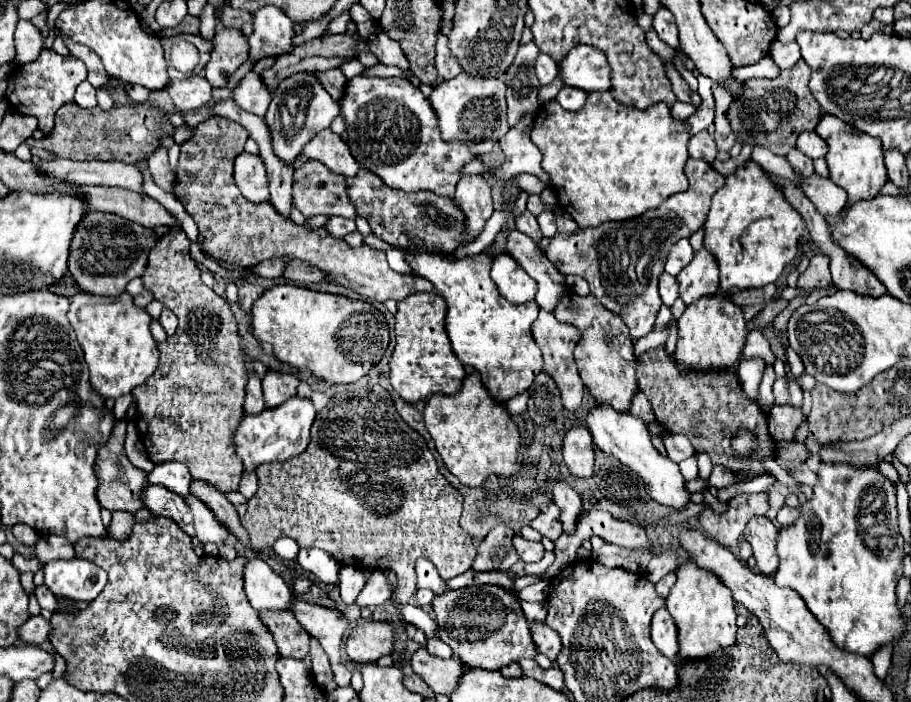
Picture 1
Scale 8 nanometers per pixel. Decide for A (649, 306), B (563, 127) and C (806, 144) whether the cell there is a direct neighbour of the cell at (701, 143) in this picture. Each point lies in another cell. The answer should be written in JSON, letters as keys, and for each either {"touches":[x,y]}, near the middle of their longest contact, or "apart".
{"A":{"touches":[702,159]},"B":{"touches":[687,147]},"C":"apart"}

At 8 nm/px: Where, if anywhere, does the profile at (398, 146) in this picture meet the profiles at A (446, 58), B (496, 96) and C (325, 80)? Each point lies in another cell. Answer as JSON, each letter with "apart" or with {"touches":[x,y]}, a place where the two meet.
{"A":"apart","B":{"touches":[441,133]},"C":{"touches":[343,91]}}

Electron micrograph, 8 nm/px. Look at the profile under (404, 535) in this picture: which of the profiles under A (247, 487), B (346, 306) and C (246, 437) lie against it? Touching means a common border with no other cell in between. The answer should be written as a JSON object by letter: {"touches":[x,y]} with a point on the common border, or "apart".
{"A":{"touches":[257,484]},"B":{"touches":[357,379]},"C":{"touches":[299,453]}}

